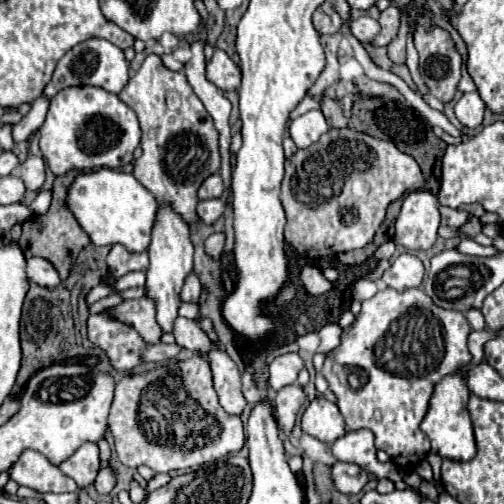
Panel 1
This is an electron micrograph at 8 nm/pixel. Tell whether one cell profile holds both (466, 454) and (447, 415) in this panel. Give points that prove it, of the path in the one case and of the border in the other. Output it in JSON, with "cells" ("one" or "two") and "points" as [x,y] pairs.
{"cells":"one","points":[[449,435]]}

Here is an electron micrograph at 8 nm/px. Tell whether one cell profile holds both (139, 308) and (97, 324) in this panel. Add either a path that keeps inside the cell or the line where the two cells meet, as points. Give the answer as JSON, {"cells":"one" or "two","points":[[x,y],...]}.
{"cells":"two","points":[[109,310],[120,321],[136,329],[146,343],[156,344],[160,342]]}

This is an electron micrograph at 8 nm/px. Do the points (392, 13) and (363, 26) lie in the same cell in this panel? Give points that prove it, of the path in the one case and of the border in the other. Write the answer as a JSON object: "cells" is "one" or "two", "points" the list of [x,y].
{"cells":"two","points":[[371,42],[380,34],[381,31],[380,22],[378,20]]}

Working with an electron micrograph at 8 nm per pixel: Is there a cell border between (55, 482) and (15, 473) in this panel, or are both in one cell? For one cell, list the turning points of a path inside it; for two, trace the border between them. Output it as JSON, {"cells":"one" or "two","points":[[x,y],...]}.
{"cells":"one","points":[[47,478]]}

